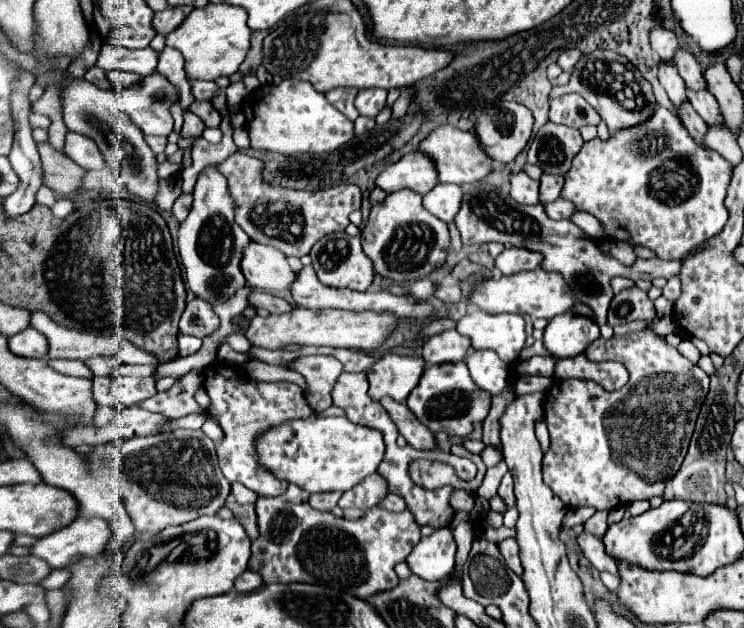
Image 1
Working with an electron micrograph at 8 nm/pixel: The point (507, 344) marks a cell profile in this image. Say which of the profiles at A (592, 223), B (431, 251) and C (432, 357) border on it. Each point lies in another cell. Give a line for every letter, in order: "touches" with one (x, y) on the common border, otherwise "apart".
A: apart
B: apart
C: touches (464, 335)

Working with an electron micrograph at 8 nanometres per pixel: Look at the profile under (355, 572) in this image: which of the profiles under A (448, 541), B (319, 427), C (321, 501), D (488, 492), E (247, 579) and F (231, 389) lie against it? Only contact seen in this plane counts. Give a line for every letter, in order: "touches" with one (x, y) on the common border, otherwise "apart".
A: touches (413, 548)
B: touches (299, 488)
C: touches (316, 508)
D: apart
E: touches (259, 572)
F: touches (277, 495)

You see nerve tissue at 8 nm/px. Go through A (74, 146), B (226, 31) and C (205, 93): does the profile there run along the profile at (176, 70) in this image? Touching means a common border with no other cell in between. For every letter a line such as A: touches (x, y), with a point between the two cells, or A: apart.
A: apart
B: touches (183, 58)
C: touches (190, 90)

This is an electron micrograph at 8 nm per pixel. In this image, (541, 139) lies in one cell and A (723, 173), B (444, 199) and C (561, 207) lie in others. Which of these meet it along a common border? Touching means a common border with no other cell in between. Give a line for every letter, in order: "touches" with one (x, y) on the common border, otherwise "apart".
A: touches (574, 158)
B: apart
C: apart

